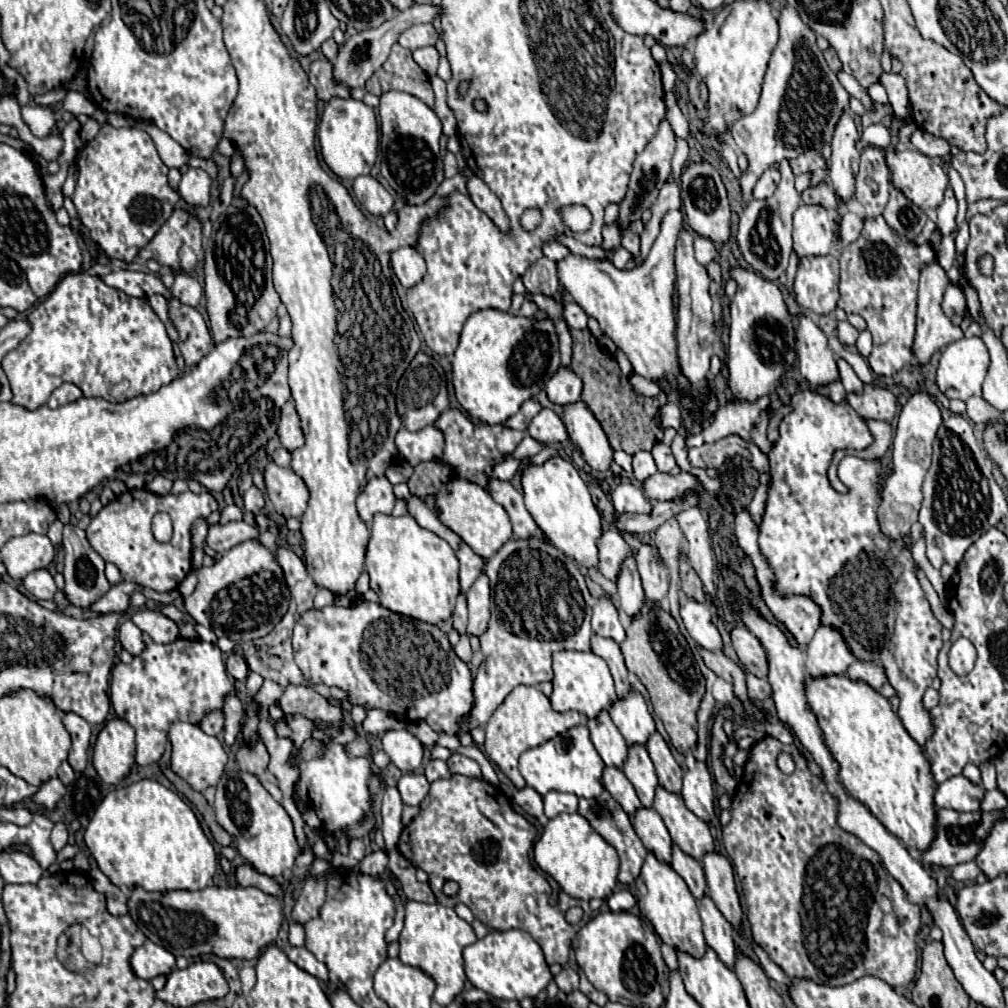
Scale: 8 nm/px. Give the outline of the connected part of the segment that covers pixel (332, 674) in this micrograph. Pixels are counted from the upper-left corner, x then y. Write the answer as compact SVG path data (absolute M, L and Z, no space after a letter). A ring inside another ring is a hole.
M361 601L353 607L329 605L319 611L307 611L295 623L293 629L293 655L295 663L301 669L303 677L311 683L325 683L329 687L339 687L347 693L347 701L351 705L361 705L365 709L381 709L403 721L425 721L433 731L459 735L459 721L473 707L473 677L465 661L461 661L453 647L447 641L447 635L437 625L427 625L425 621L415 621L411 617L403 617L385 609L379 603ZM373 621L387 621L387 685L379 685L367 673L367 665L361 661L361 643L363 633Z

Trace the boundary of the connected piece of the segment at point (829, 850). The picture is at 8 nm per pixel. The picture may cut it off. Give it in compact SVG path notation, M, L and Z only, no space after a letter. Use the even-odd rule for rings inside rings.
M765 735L763 739L759 739L751 747L749 759L743 767L743 775L739 779L739 785L737 785L737 791L733 797L731 821L729 821L729 825L723 827L723 845L731 857L731 863L735 865L737 877L739 877L741 887L743 887L743 897L747 903L747 919L751 925L753 939L769 953L769 957L789 977L805 977L805 979L811 979L815 983L825 983L825 985L847 985L847 983L853 983L855 979L859 979L863 975L873 975L873 977L879 977L885 983L889 983L893 989L901 991L915 977L915 967L917 967L915 965L917 963L915 939L917 939L917 927L921 927L921 909L919 909L919 905L911 905L905 899L905 893L901 893L899 885L897 885L897 891L891 887L891 877L889 877L887 869L883 867L881 857L875 855L875 851L871 847L867 847L863 841L859 841L855 835L841 829L837 823L837 815L839 815L839 801L835 801L835 797L831 797L827 793L827 787L823 785L823 781L809 771L807 761L799 755L799 749L795 745L783 745L775 737ZM781 751L787 751L791 757L795 757L795 771L791 775L785 775L777 767L777 755Z

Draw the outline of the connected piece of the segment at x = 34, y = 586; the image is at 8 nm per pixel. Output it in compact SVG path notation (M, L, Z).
M47 569L31 571L23 579L23 585L25 585L27 593L37 597L37 599L53 599L55 593L57 593L57 585L55 585L55 581L53 581L53 577Z

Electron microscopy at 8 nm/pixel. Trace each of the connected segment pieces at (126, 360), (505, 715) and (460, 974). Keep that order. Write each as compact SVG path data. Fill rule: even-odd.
M71 273L61 279L55 291L43 299L27 317L33 331L19 343L17 349L3 357L3 371L9 379L13 399L11 403L29 411L47 403L51 391L69 381L83 389L87 397L103 397L107 401L127 401L137 395L159 391L171 383L179 371L173 357L173 345L167 337L165 325L155 315L145 299L129 297L119 289L107 287L99 277L87 273Z
M517 685L505 701L495 709L491 719L485 725L485 753L488 759L495 764L511 781L517 789L525 787L525 781L517 769L517 759L523 751L537 747L559 733L565 733L567 729L575 727L581 723L581 715L575 711L567 713L555 713L551 709L549 699L539 691L537 687L531 685Z
M407 901L405 903L405 925L399 935L399 959L405 965L417 967L423 973L427 973L437 989L433 993L433 999L439 1005L449 1005L465 985L465 971L463 971L463 947L475 943L477 937L473 933L473 927L463 921L455 909L443 907L439 903L419 903L419 901Z

